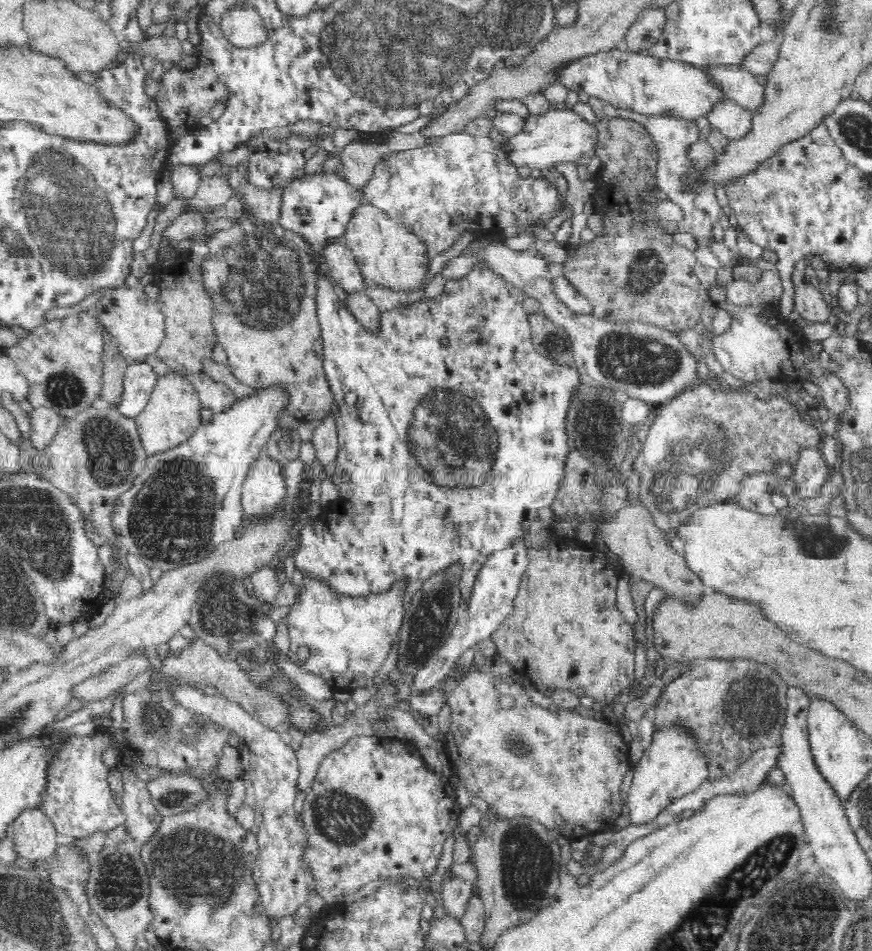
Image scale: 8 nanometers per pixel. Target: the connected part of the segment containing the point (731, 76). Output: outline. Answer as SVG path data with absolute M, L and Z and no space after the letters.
M742 65L712 67L706 72L709 72L714 81L721 86L727 99L735 101L739 106L753 113L764 107L765 88Z

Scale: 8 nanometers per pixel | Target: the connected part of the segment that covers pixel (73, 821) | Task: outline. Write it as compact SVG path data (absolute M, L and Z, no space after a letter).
M100 729L92 737L74 735L53 759L41 808L53 822L57 832L81 839L98 829L110 832L117 826L124 825L126 816L113 800L112 790L106 781L110 768L102 758L110 744L112 738L104 729Z

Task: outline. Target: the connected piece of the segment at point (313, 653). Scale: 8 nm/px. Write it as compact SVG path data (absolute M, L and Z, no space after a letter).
M304 577L303 584L304 589L298 602L292 605L286 619L290 641L290 651L286 658L297 664L299 648L306 646L310 649L310 657L306 658L302 668L321 676L334 691L356 691L356 688L373 690L378 670L385 664L401 629L404 616L403 597L407 586L399 583L389 592L366 597L346 597L314 579Z

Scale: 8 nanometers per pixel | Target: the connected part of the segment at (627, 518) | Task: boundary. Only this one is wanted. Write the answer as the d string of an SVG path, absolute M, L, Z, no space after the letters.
M641 503L623 507L614 521L603 525L602 531L602 536L598 538L620 559L620 568L628 576L646 580L654 587L662 588L667 597L674 597L690 605L700 602L708 591L698 574L694 575L686 564L686 559L674 550L674 542L664 541L662 530L654 529L650 513L646 512Z

